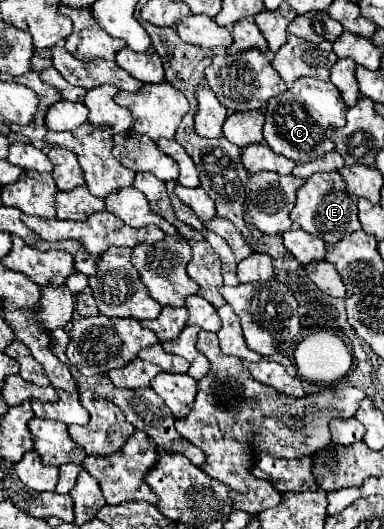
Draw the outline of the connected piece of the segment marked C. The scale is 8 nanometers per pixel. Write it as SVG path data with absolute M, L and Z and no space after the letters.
M298 78L292 88L284 94L270 98L266 106L266 124L264 124L264 138L268 146L294 162L310 162L330 150L334 150L334 142L326 138L326 130L330 126L344 126L346 122L346 104L340 98L338 88L328 80L316 78Z

